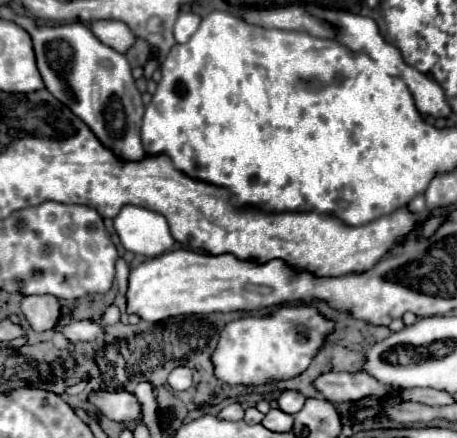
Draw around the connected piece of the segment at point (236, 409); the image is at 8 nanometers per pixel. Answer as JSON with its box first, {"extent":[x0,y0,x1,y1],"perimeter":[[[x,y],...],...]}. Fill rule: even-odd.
{"extent":[218,403,244,421],"perimeter":[[[228,403],[220,413],[218,419],[228,419],[228,421],[240,421],[244,419],[244,409],[240,403]]]}

